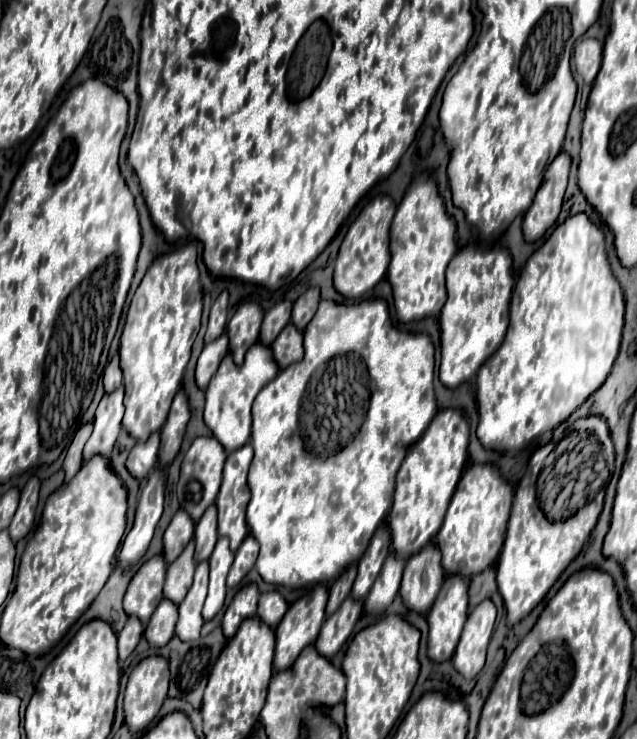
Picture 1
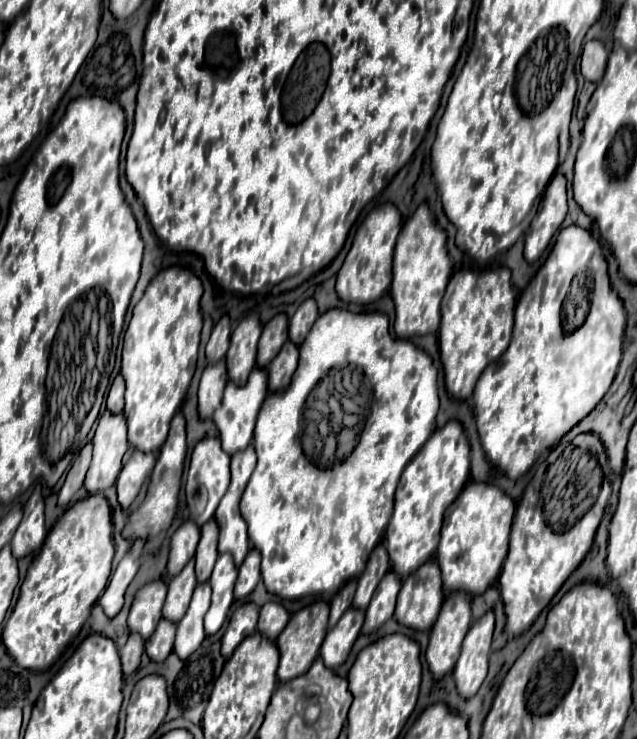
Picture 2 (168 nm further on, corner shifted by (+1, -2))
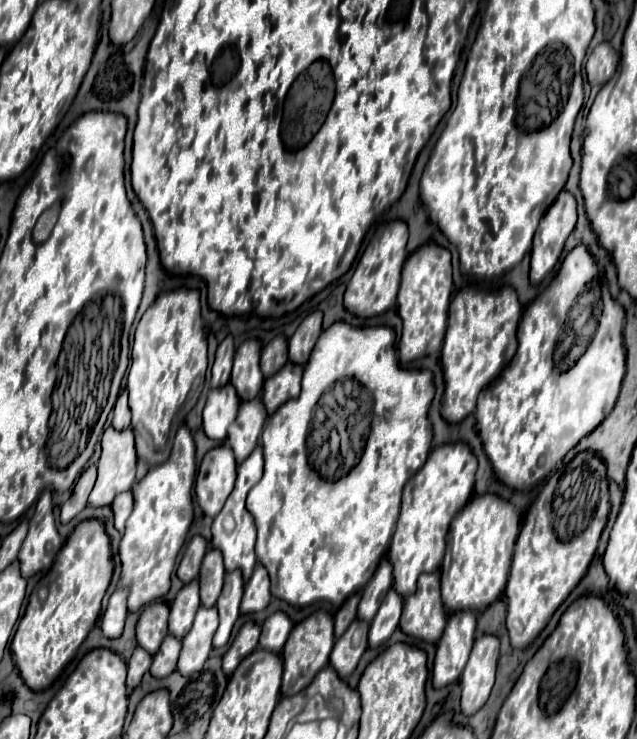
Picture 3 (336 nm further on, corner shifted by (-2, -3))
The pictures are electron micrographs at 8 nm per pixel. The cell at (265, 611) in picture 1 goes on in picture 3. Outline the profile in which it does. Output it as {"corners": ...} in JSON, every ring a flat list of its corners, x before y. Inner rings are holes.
{"corners":[[275,612,271,614,263,626,261,626,261,638,259,638,259,648,281,652,281,646,285,644,285,638,289,636,293,628,293,622,285,612]]}

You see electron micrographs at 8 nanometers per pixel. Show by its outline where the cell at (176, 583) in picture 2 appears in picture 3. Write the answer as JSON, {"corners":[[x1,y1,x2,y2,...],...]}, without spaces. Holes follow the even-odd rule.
{"corners":[[191,580,189,584,185,584,173,604,171,604,171,614,169,614,169,634,173,634,175,638,183,638,189,632,189,626,193,624,195,612,201,606,199,602,199,580]]}

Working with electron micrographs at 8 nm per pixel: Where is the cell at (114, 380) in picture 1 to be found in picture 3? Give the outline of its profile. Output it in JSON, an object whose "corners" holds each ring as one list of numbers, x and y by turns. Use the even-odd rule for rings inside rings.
{"corners":[[121,390,119,398,115,402,115,408,113,408,113,428,125,430,125,428,129,428,129,424,131,424,131,412,127,406,127,392]]}

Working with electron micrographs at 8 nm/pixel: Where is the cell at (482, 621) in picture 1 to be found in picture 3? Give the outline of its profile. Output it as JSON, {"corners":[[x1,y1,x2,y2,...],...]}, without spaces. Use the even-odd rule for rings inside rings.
{"corners":[[483,634,475,640,469,662,461,674,461,710,465,716,475,714,489,698,495,682,495,666,499,658,499,638]]}

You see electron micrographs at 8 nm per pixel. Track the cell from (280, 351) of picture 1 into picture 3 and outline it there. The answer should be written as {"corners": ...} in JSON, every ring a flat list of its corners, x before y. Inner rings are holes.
{"corners":[[287,362,277,374,269,376,263,386,263,404,267,414,273,414,277,406,283,402,297,398,301,392,301,374,303,366,295,362]]}

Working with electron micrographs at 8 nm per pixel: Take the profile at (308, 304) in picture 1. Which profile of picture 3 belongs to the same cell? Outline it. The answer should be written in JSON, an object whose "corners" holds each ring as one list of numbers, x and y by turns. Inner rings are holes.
{"corners":[[319,310,311,312,295,330,295,334,289,340,289,360,297,364,305,364,309,360,309,354,321,334,321,318,323,314]]}

